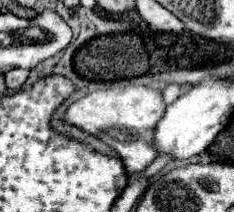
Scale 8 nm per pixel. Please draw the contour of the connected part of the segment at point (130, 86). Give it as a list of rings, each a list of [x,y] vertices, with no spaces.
[[[150,74],[116,80],[113,86],[91,92],[85,98],[73,102],[65,114],[67,122],[83,128],[85,132],[115,148],[129,174],[141,174],[157,158],[157,148],[153,148],[153,128],[165,112],[165,100],[159,90],[145,86],[147,75]]]

